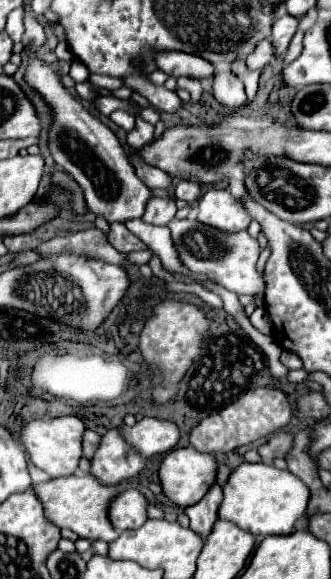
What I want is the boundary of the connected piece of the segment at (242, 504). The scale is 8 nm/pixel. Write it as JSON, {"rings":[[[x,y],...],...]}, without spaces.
{"rings":[[[243,462],[229,474],[223,486],[223,502],[219,504],[219,518],[235,522],[239,528],[251,534],[263,534],[263,536],[289,534],[293,532],[295,520],[305,514],[307,502],[309,502],[307,486],[289,470],[277,470],[275,466],[267,466],[263,462],[257,464]]]}

